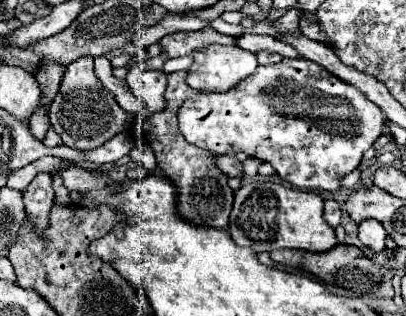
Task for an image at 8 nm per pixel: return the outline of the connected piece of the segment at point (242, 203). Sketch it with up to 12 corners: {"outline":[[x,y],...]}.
{"outline":[[255,180],[229,234],[255,254],[339,244],[315,192]]}

